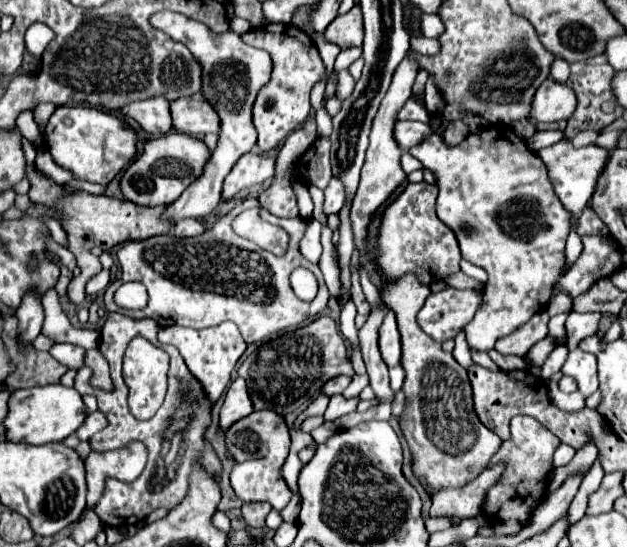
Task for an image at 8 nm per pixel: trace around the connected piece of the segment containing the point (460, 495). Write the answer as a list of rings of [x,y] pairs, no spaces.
[[[505,463],[487,467],[477,479],[461,489],[445,489],[433,497],[431,517],[439,515],[457,515],[461,519],[475,517],[483,509],[483,501],[491,485],[495,485],[505,471]]]

